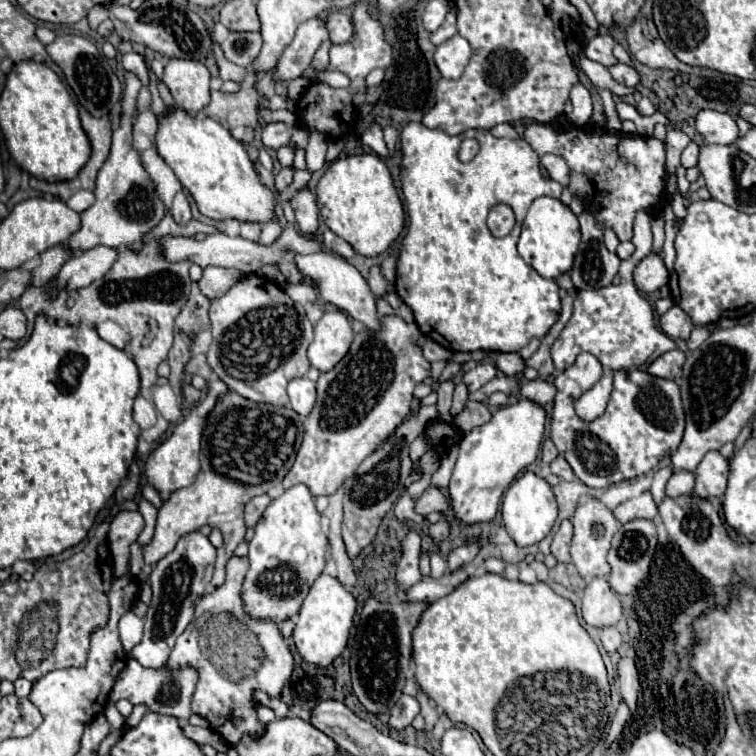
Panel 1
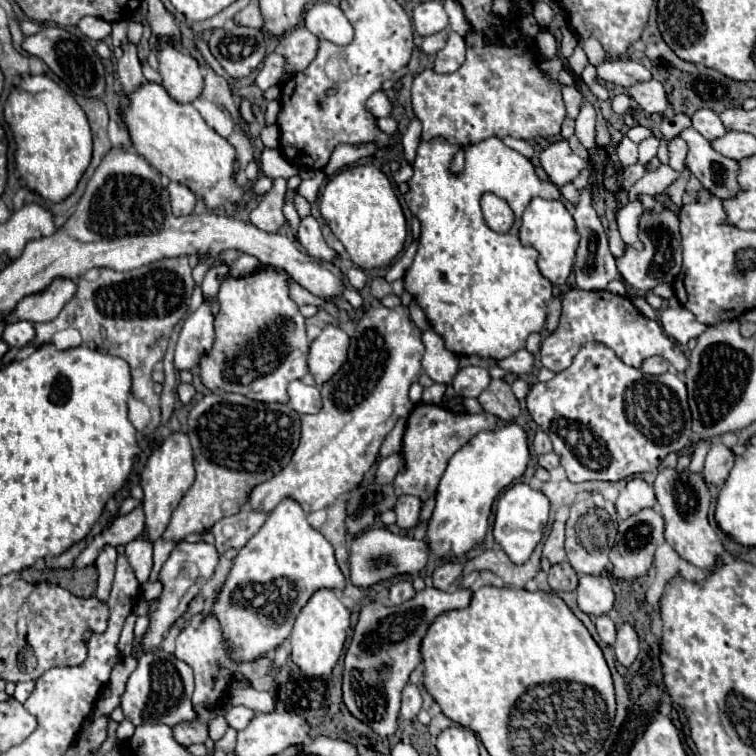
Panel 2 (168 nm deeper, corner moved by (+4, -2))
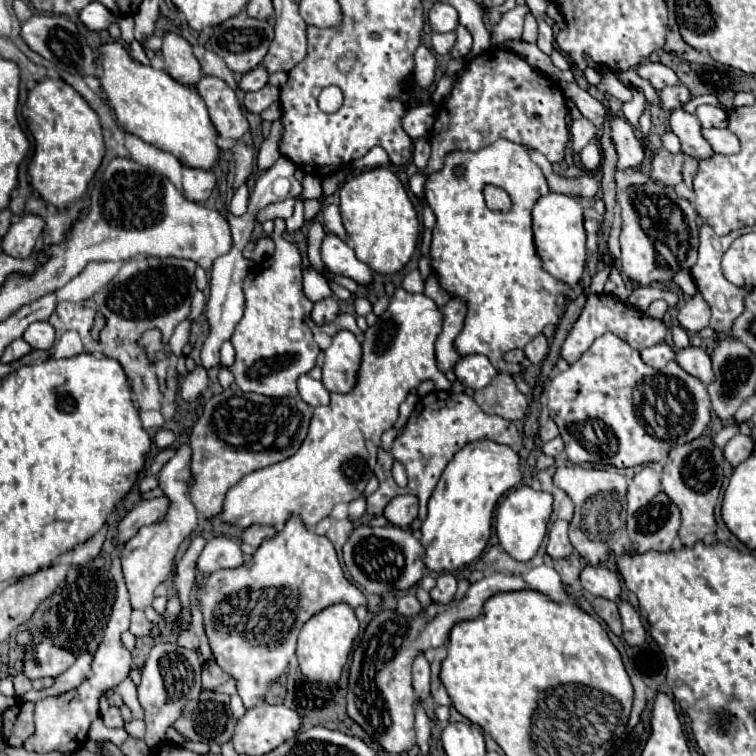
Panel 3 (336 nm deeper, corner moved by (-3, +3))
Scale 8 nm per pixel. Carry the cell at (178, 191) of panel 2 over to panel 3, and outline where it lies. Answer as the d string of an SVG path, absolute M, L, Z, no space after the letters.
M184 167L182 169L182 193L188 201L206 203L216 185L216 175L202 169Z

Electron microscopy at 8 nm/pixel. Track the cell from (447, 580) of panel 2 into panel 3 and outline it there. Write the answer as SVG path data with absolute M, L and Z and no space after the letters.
M440 573L436 579L436 587L430 591L432 601L450 603L456 593L456 577L452 573Z

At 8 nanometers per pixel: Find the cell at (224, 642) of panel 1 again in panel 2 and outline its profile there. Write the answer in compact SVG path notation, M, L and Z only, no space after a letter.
M213 614L193 616L191 624L175 638L175 656L187 662L193 670L193 676L195 676L193 704L223 700L227 696L227 682L237 672L245 674L251 680L251 686L257 690L261 690L261 674L271 674L271 662L267 658L259 658L257 662L245 662L245 666L237 666L235 662L229 662L229 658L225 658L225 646L221 646L221 630Z

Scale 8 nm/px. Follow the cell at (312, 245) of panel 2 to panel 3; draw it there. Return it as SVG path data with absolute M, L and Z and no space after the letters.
M332 233L324 235L320 253L322 253L324 265L330 271L334 271L338 275L352 277L354 281L358 281L362 285L372 283L372 271L368 269L368 265L358 261L354 251L342 239L338 239L336 235L332 235Z

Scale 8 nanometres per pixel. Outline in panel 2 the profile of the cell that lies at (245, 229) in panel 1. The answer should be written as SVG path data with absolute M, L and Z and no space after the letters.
M277 178L273 190L261 198L259 206L251 212L251 224L265 232L279 232L285 224L283 208L283 194L287 190L287 178Z

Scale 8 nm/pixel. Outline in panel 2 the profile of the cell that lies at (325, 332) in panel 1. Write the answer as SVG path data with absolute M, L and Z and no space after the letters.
M325 326L321 336L311 342L309 350L309 372L313 374L317 386L323 386L347 358L349 336L337 326Z

